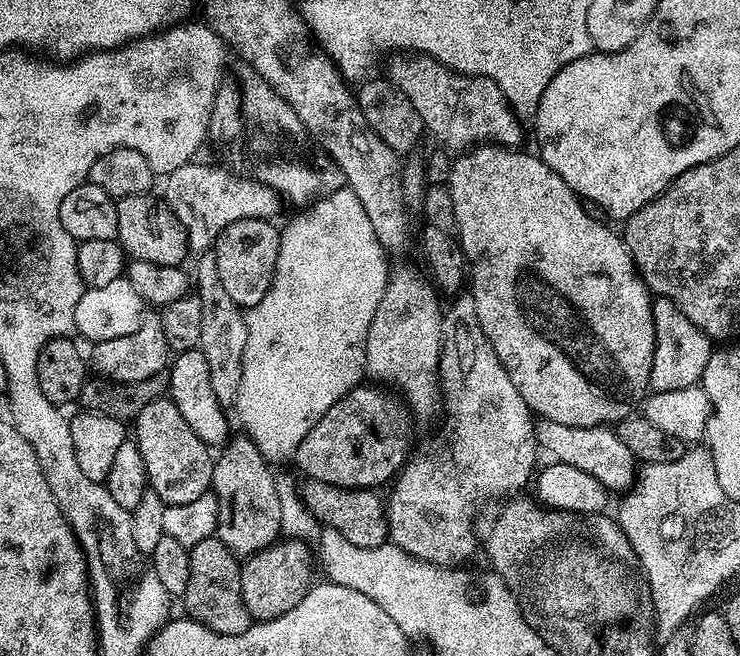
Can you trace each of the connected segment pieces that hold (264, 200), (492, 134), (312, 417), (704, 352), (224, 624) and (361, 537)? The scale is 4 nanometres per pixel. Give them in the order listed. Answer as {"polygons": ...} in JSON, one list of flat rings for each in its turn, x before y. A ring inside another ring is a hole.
{"polygons":[[[189,162,178,166,168,177,168,188,176,195,176,200,188,212,179,213,180,221,188,230,188,247,193,253,200,254,211,249,220,232,230,222,246,216,271,217,282,205,281,197,263,179,251,180,239,176,220,164,196,164]],[[400,54,392,64,390,78,399,85,418,114,425,129,429,128,444,144,472,146,491,142,501,146,520,146,524,140,521,117,512,111,504,92,488,76,457,72,433,56]],[[338,186,327,196,319,197,311,204,301,207,300,212,288,225,280,228,280,249,278,250,278,262,276,263,276,273,272,279,270,290,260,302,247,309,246,317,246,348,242,354,242,378,241,385,238,386,238,394,234,403,234,411,240,415,240,420,244,423,243,431,251,437,262,453,269,451,268,444,272,448,295,449,297,444,310,434,312,427,350,390,361,387,365,379,366,369,364,359,366,358,366,338,370,330,370,322,374,316,374,310,377,309,378,302,381,301,385,286,388,285,390,267,386,257,386,249,378,242,374,225,370,223,370,218,366,214,366,206,362,206,362,198,347,186]],[[658,296,652,302,654,326,654,350,648,383,657,392,695,388,703,381,706,362,711,358,714,344,710,337,699,328,670,298]],[[211,536,195,544,189,551,188,557,190,558,190,582,186,582,186,590,182,597,184,608,188,611,185,613,218,634,245,632,254,621,252,615,246,610,246,602,242,602,241,561,236,553,228,549,215,536]],[[305,479,302,499,307,509,313,513,319,523,326,528,333,528,342,534,348,542,354,542,359,548,379,548,388,540,388,513,383,499,376,497,377,493,371,488,363,486,341,486,339,484,327,484,321,480]]]}

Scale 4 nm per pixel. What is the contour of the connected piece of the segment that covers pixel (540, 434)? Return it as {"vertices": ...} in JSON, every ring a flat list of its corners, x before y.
{"vertices":[[540,420,535,425,536,439,539,447,549,452,553,461,569,463,587,474,592,474,601,486,616,494,627,489,638,475,638,461,630,450,626,450,626,442,618,438,611,427,579,428,578,426,562,426,558,422]]}

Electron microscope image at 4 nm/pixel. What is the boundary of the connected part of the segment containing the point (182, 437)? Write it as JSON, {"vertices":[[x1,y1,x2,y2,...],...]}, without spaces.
{"vertices":[[171,398,152,400,134,417,134,439,142,450,151,491,165,504,185,504,204,496,212,486,214,456,194,434]]}

